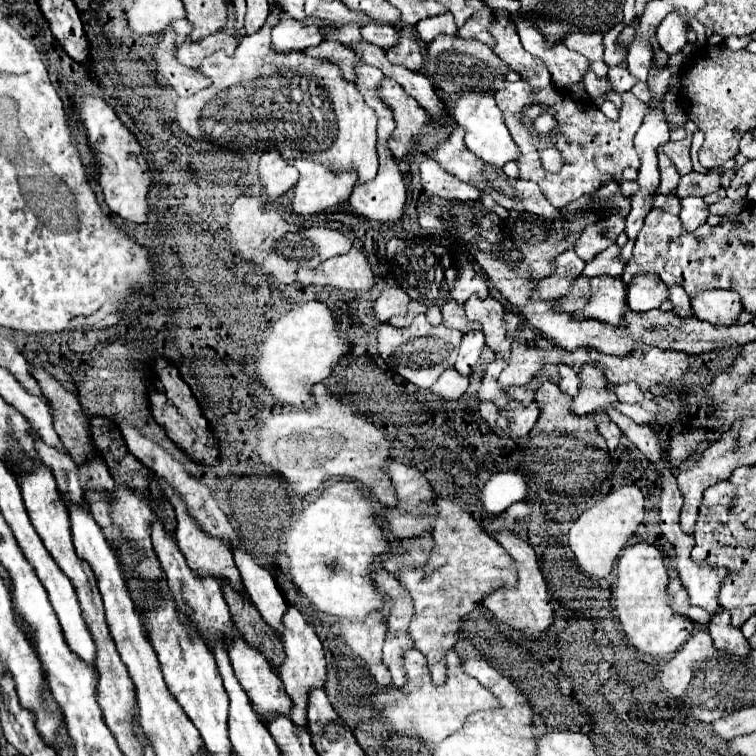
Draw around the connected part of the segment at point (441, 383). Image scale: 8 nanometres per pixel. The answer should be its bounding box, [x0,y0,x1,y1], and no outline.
[431,368,469,400]

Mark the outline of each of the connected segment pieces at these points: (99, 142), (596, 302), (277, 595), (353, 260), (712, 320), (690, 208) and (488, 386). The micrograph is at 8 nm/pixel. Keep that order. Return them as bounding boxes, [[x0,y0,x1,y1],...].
[[65,84,153,224],[575,275,627,326],[233,548,287,636],[297,248,375,290],[691,290,743,326],[679,196,709,232],[477,360,511,406]]

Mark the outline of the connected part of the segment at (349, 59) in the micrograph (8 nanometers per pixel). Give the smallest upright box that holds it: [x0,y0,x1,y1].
[303,40,361,80]

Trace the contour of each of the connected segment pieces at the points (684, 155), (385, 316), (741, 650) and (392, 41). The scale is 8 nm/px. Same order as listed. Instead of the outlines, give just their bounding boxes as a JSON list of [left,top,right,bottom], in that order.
[[665,136,691,174],[375,284,411,322],[709,612,751,656],[361,22,399,50]]

